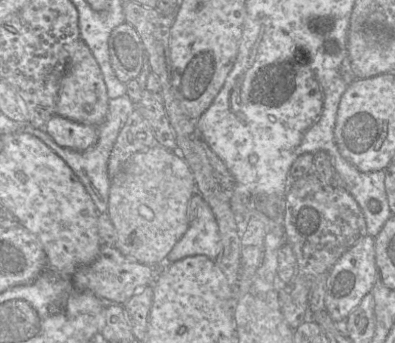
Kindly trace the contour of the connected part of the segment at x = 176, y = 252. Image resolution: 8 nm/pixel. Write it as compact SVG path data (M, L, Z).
M207 202L199 205L198 217L188 227L166 258L173 263L190 256L204 255L215 260L220 252L220 234L216 218Z

